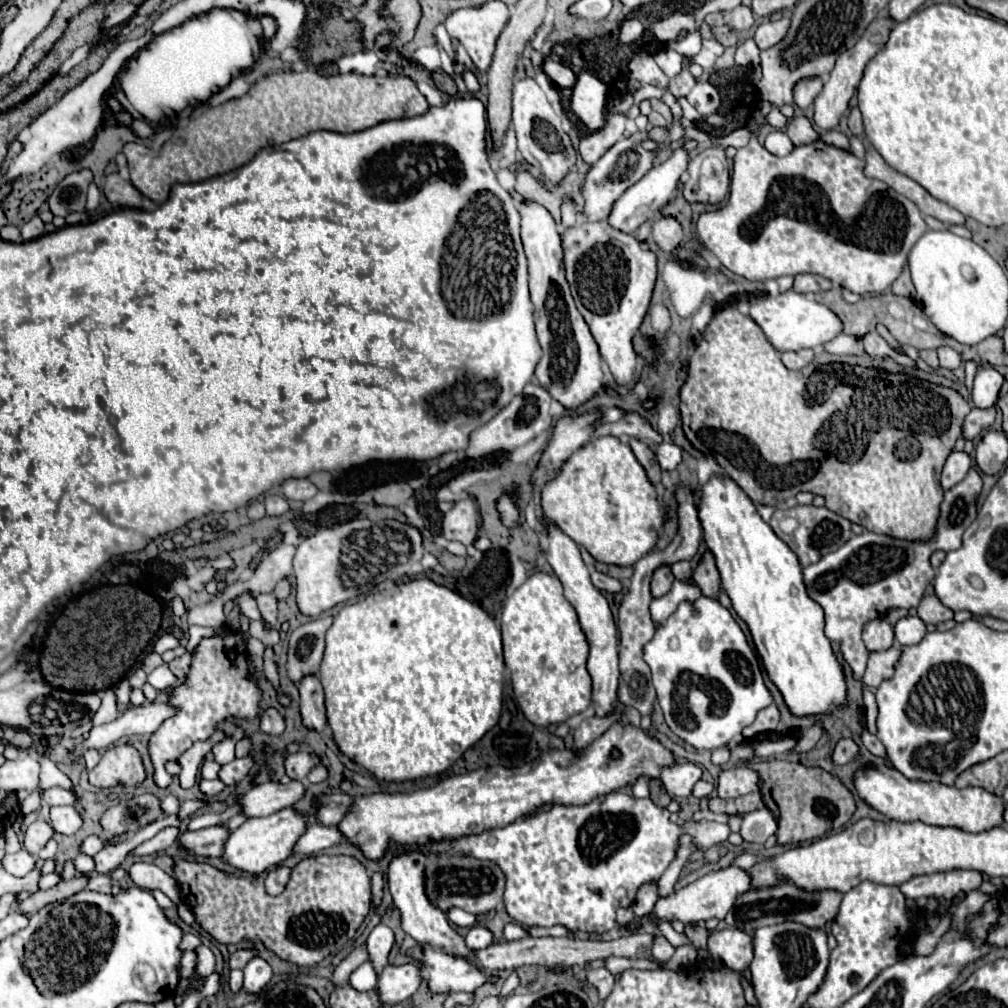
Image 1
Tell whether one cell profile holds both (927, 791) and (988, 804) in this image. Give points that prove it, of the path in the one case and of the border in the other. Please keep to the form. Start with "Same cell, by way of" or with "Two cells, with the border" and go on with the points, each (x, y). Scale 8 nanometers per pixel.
Same cell, by way of (986, 806)

